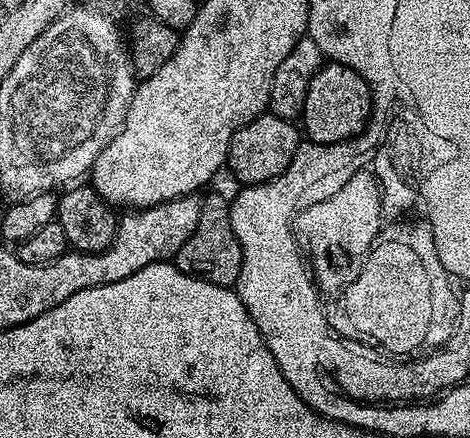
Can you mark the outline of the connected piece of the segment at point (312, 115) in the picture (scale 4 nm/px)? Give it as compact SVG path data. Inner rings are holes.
M326 61L320 72L309 81L303 115L303 134L308 141L326 146L348 142L369 125L373 113L373 92L363 75L350 66Z

